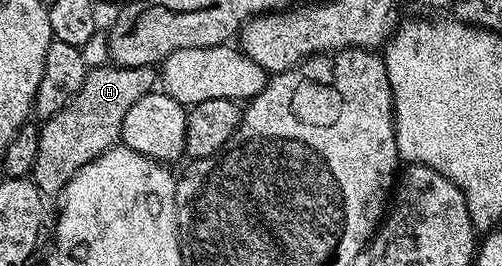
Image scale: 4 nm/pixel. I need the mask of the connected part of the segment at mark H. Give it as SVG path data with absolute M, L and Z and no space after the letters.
M105 62L102 68L90 67L83 86L66 108L40 125L39 154L31 173L37 189L47 198L60 197L76 172L120 141L127 110L131 110L139 98L154 91L158 84L159 72L153 66L118 68L112 62Z

